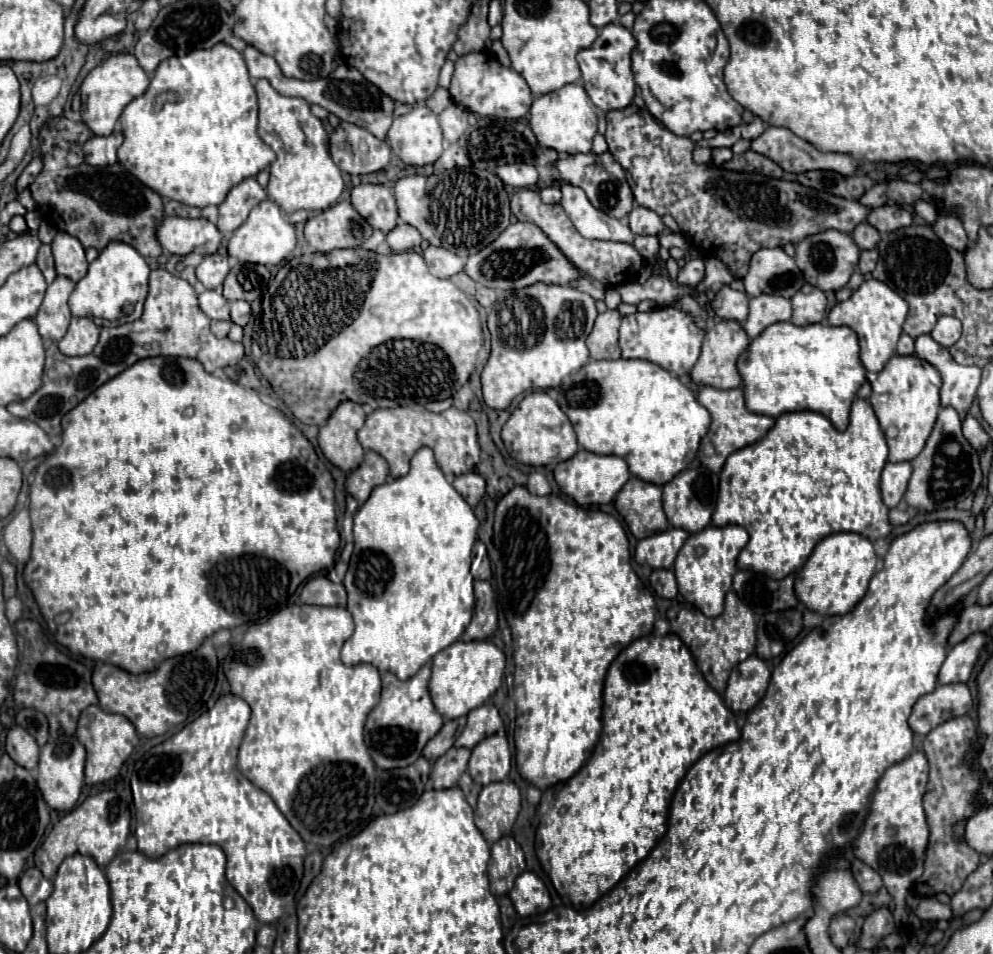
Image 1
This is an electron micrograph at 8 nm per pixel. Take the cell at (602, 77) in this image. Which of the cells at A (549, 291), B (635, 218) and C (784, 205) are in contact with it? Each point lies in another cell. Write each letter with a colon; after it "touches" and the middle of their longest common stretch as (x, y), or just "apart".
A: apart
B: apart
C: touches (619, 108)

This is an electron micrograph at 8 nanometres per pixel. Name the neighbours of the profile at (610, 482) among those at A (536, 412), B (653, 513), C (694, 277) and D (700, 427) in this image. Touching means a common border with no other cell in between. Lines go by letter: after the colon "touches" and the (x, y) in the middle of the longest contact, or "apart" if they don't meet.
A: touches (566, 459)
B: touches (621, 488)
C: apart
D: touches (609, 454)

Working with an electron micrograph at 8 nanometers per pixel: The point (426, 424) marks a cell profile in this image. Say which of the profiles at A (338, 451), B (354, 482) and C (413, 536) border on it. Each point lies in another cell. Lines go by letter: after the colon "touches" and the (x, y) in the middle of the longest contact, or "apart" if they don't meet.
A: touches (358, 430)
B: touches (382, 458)
C: touches (434, 458)

